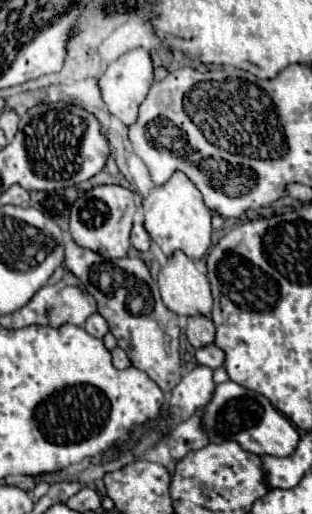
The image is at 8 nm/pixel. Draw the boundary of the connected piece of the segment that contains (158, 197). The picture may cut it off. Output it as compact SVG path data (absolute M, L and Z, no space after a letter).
M174 171L174 175L160 187L152 187L148 197L144 197L144 227L150 233L152 241L160 245L160 249L166 255L172 255L174 251L184 251L192 259L200 259L210 249L210 217L212 211L204 207L200 191L194 187L194 183L182 173Z

